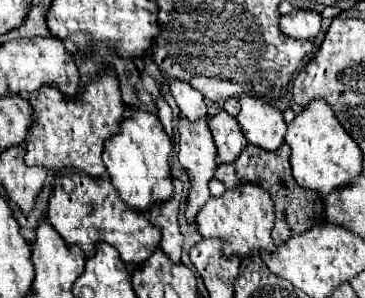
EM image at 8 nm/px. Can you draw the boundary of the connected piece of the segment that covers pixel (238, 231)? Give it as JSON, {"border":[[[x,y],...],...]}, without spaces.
{"border":[[[238,184],[232,190],[226,190],[222,196],[210,198],[204,208],[196,216],[198,232],[204,238],[222,238],[226,240],[224,254],[240,254],[242,258],[254,250],[268,250],[272,252],[276,246],[270,238],[270,230],[274,224],[274,204],[270,194],[260,188],[260,184]]]}

